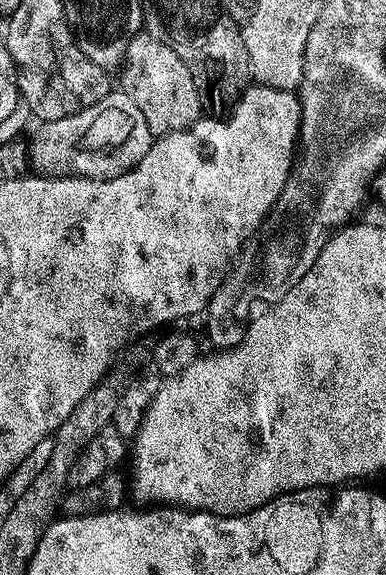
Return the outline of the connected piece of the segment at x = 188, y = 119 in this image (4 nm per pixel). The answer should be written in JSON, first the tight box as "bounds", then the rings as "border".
{"bounds":[121,34,204,138],"border":[[[155,34],[132,36],[127,41],[127,52],[123,55],[121,71],[123,71],[121,90],[129,94],[137,110],[145,114],[145,122],[152,137],[158,138],[167,136],[170,132],[179,132],[200,119],[204,107],[199,101],[197,86],[193,86],[193,74],[189,74],[189,66],[185,66],[181,58],[177,58],[177,54],[166,39]]]}

